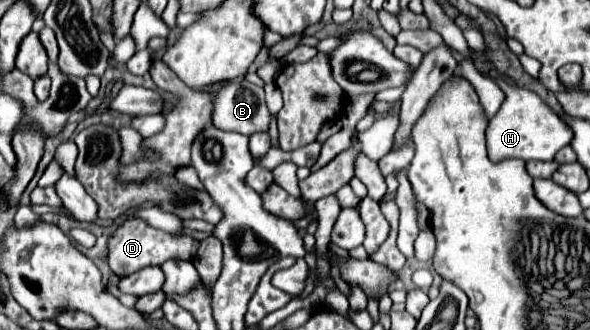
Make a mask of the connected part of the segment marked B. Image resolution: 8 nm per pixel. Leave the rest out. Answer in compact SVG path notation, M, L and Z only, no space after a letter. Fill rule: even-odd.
M227 83L215 91L213 125L221 131L251 135L265 133L271 125L265 89L249 83Z

